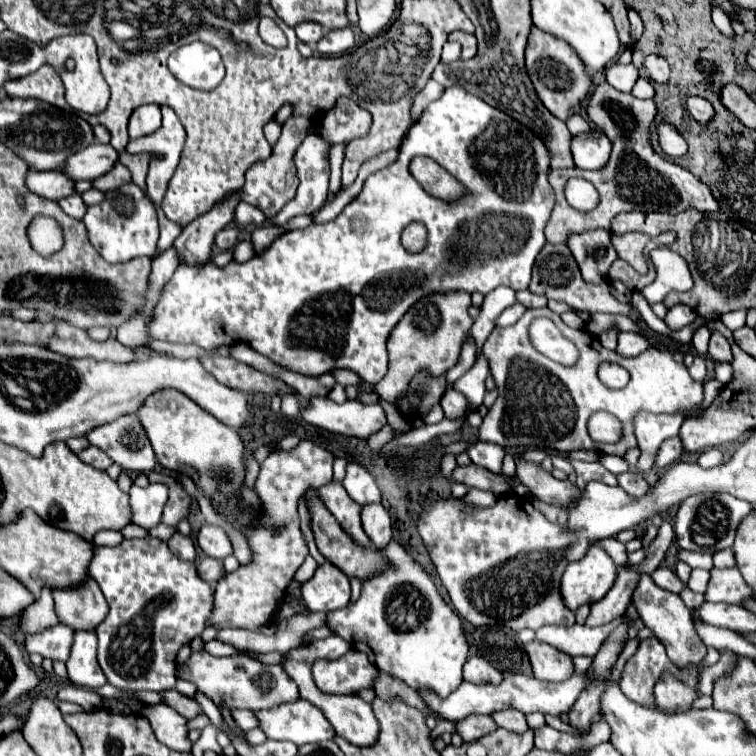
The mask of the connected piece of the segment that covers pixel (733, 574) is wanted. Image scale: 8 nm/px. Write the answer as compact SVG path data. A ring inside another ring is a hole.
M738 567L710 569L710 583L706 589L706 601L722 601L742 605L746 599L754 599L754 591L748 587Z

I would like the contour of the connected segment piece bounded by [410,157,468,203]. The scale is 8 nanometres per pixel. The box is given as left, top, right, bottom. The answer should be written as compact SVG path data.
M428 157L412 159L410 173L424 187L424 191L428 195L432 195L436 199L442 199L446 203L454 203L454 201L464 199L468 195L466 187L456 177L446 173L438 163L434 163Z

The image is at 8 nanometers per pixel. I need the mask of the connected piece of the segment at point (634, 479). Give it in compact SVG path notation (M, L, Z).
M626 471L626 473L618 475L618 485L634 499L640 499L650 491L650 487L644 481L644 477L638 475L638 473L632 473L632 471Z

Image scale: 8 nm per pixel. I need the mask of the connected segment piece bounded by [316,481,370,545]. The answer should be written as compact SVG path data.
M330 481L328 485L316 489L316 495L326 505L326 509L336 517L336 521L342 525L346 533L358 539L358 543L370 545L370 539L366 539L366 533L362 531L362 525L358 519L360 505L354 503L354 499L350 499L346 489L342 487L342 481Z

